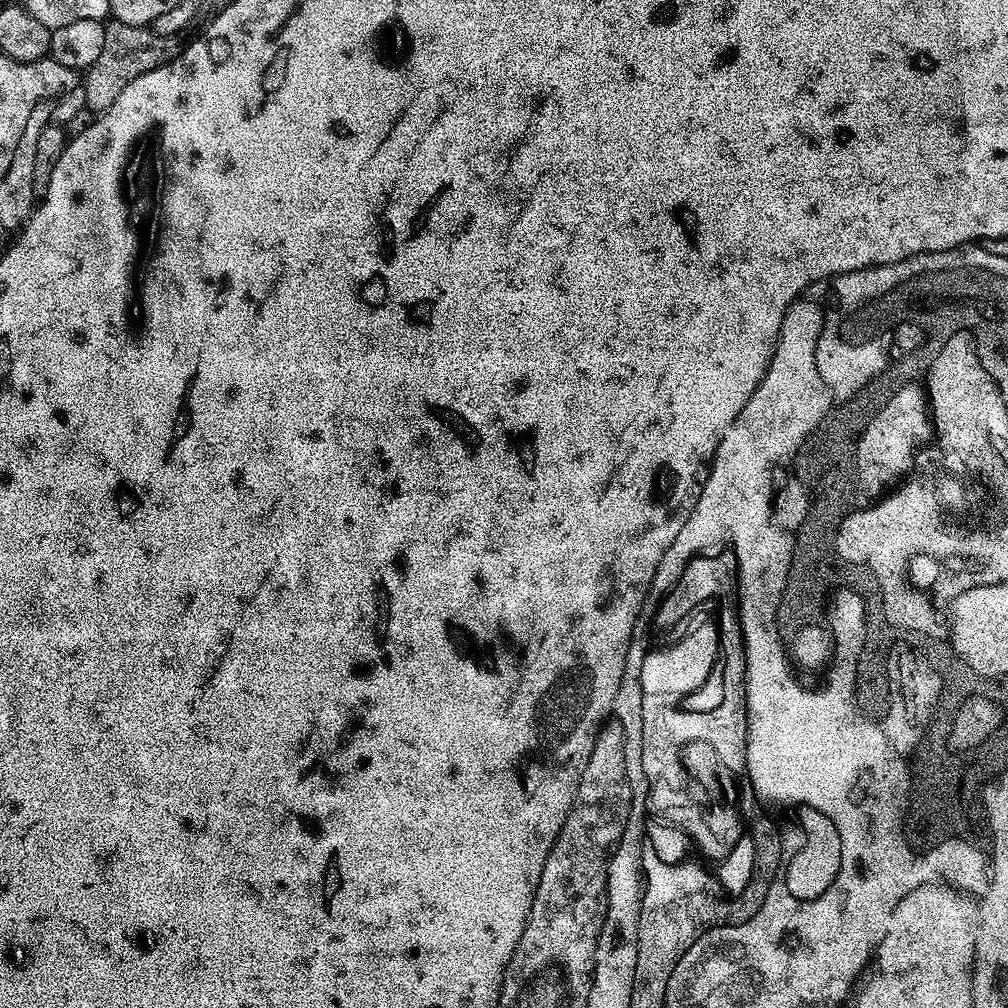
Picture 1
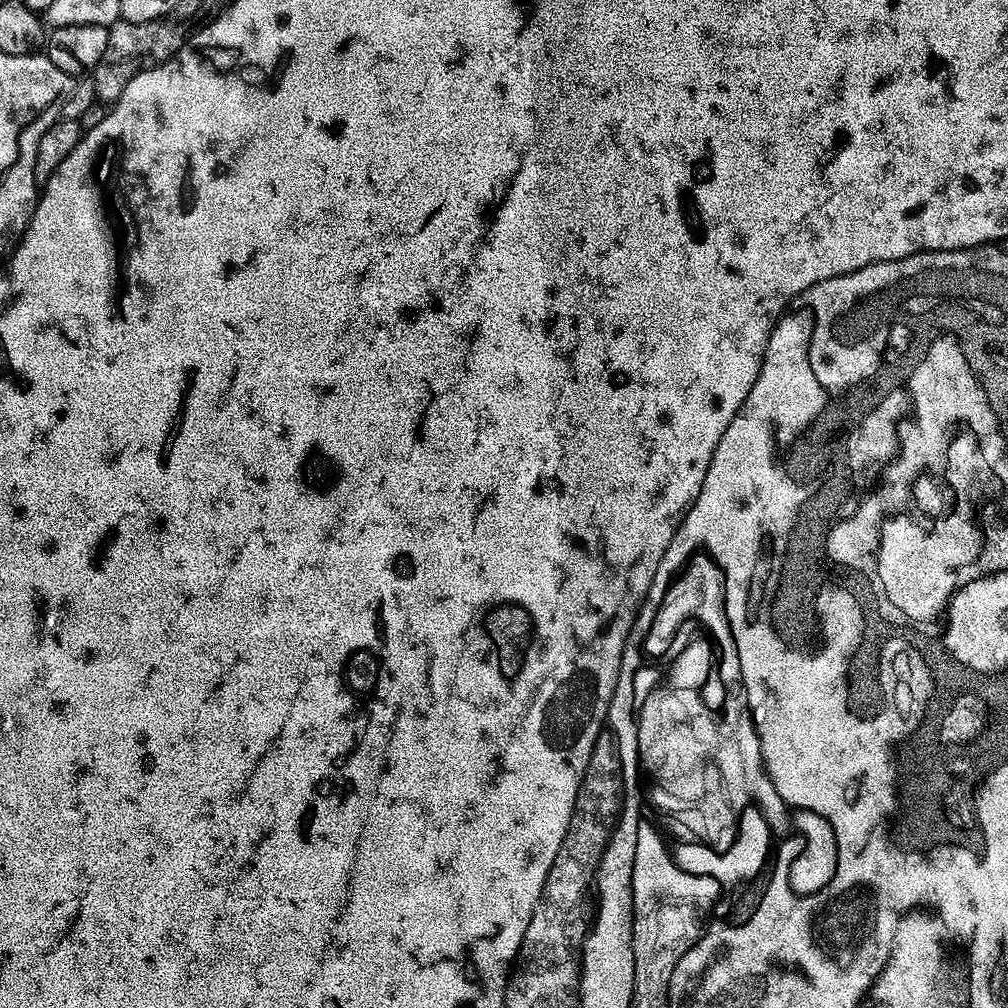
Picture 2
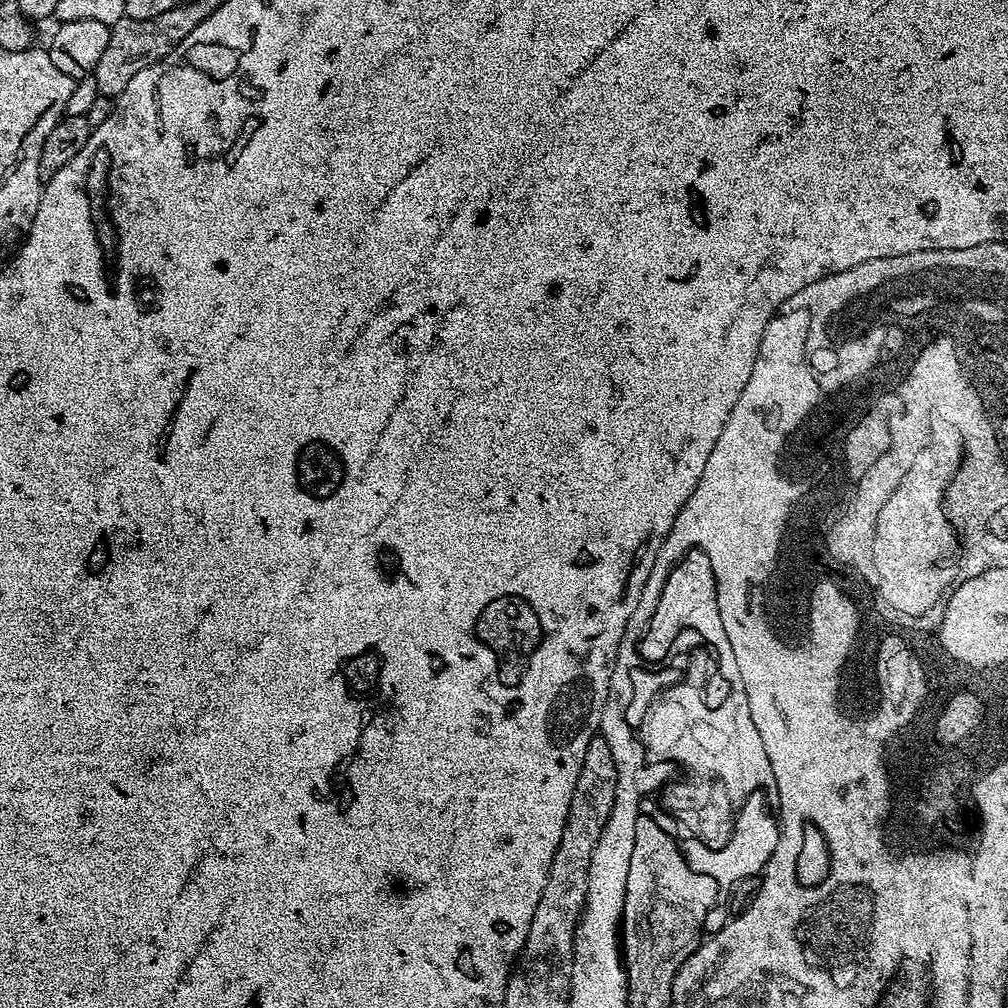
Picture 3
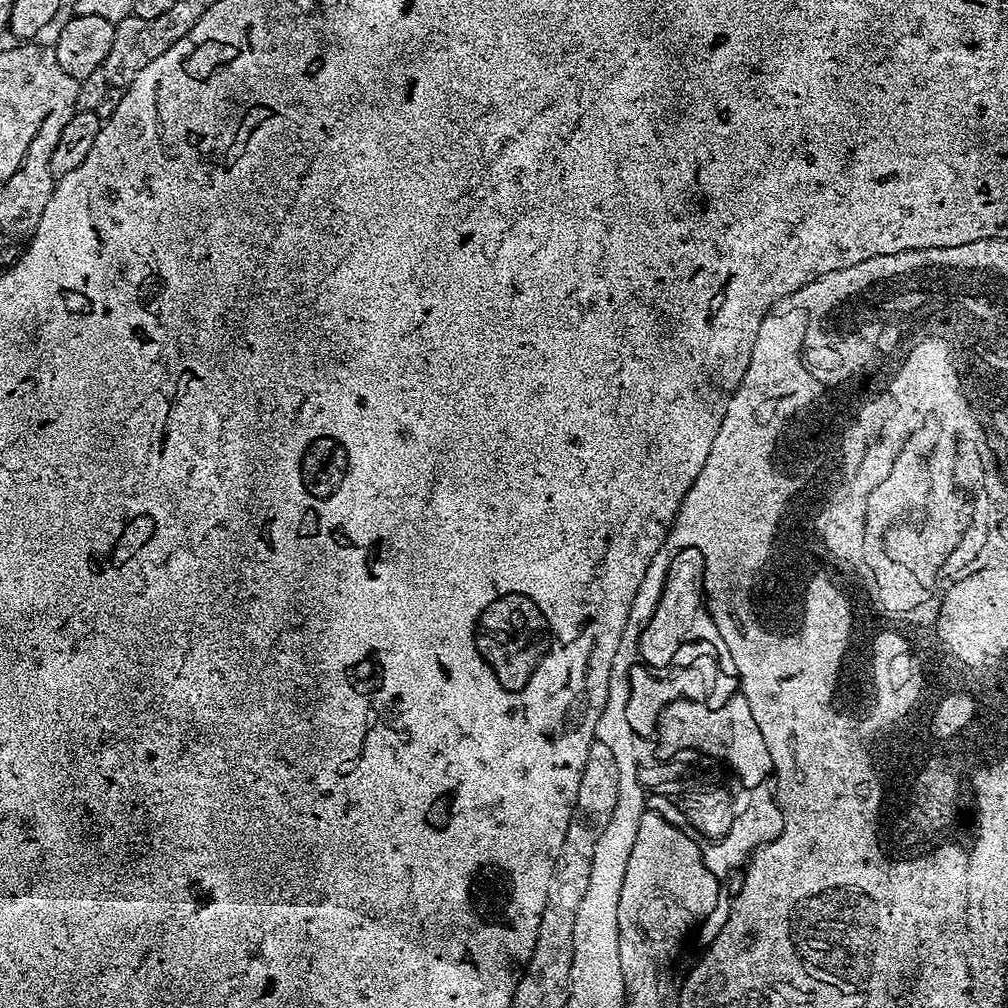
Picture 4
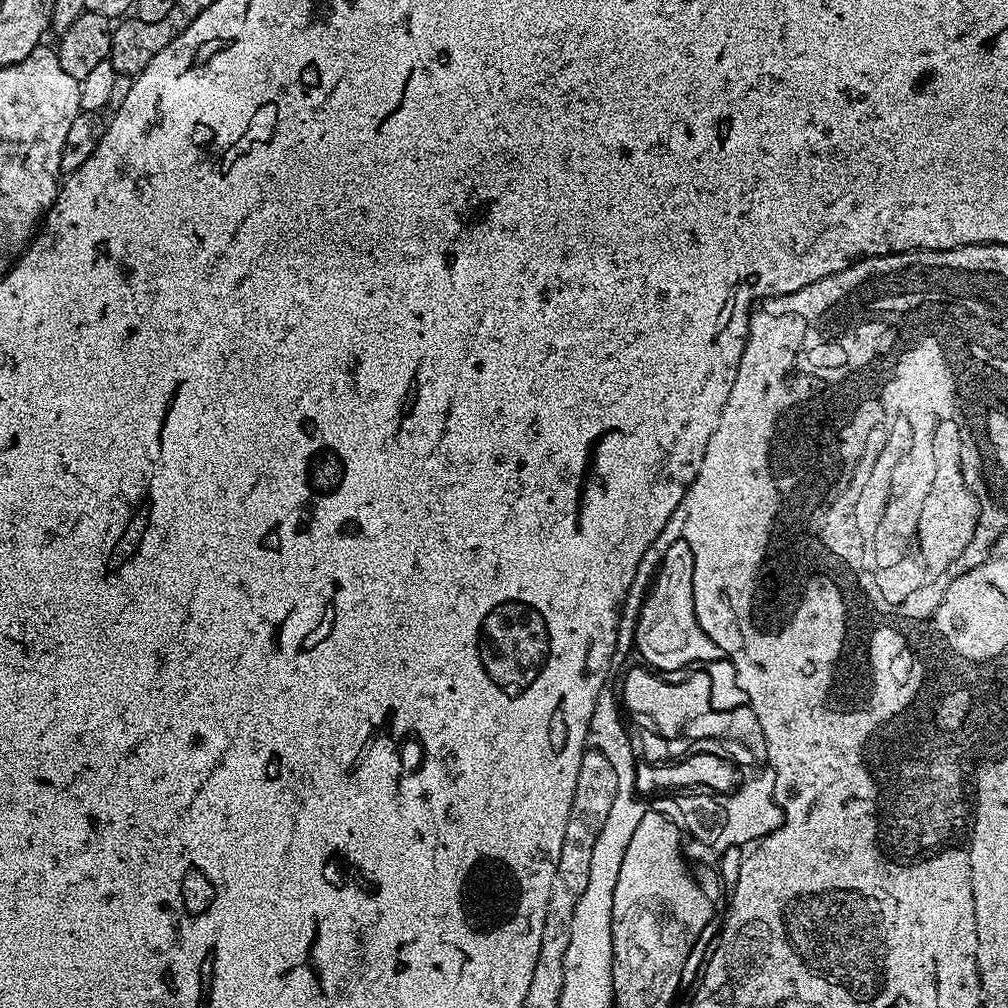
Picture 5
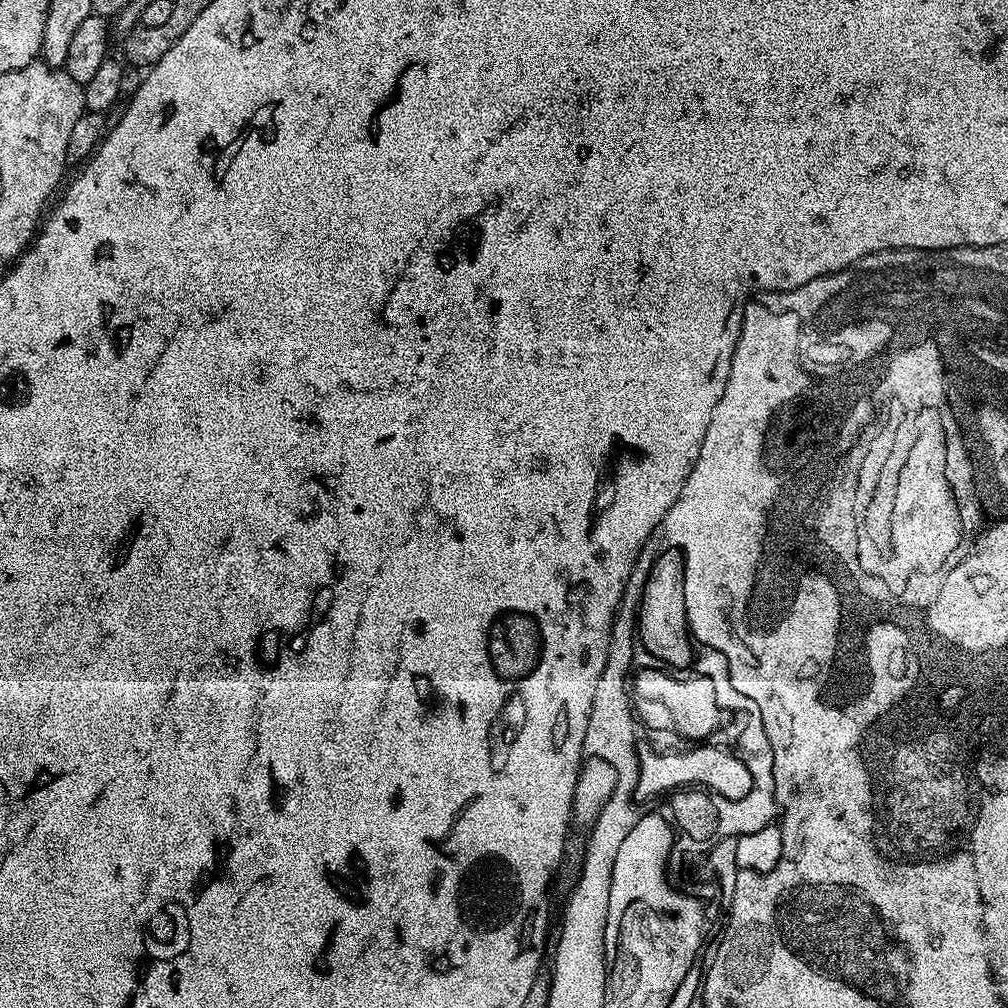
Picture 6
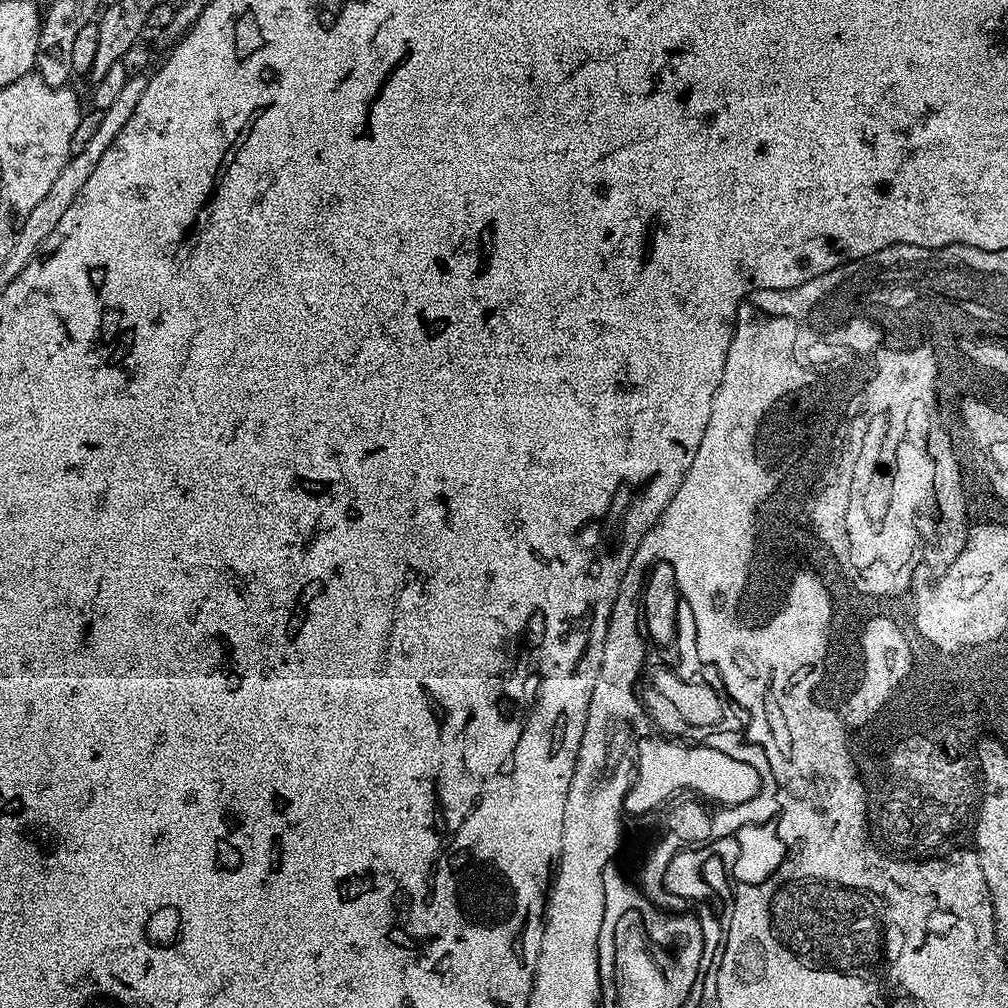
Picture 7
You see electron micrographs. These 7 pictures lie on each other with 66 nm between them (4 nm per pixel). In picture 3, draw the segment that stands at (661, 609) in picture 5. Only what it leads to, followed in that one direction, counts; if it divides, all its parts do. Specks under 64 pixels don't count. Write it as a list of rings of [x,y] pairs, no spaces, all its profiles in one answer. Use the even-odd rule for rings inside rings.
[[[690,554],[688,558],[682,558],[678,562],[680,568],[674,568],[670,574],[668,574],[668,582],[666,586],[662,586],[659,598],[654,602],[656,608],[656,618],[654,618],[654,628],[650,630],[650,638],[646,638],[646,656],[652,656],[652,658],[658,658],[662,656],[664,652],[660,650],[666,650],[670,640],[674,638],[674,634],[678,632],[680,626],[684,624],[692,624],[700,630],[722,630],[720,626],[720,620],[716,616],[716,608],[714,604],[708,604],[708,600],[712,600],[712,580],[710,580],[710,570],[706,566],[708,562],[704,560],[702,554]],[[708,592],[708,594],[704,594]],[[672,600],[678,600],[678,606],[680,608],[672,608]],[[658,624],[662,624],[664,628],[656,628]],[[658,630],[658,638],[654,636],[654,632]],[[660,636],[664,636],[660,640]]]

